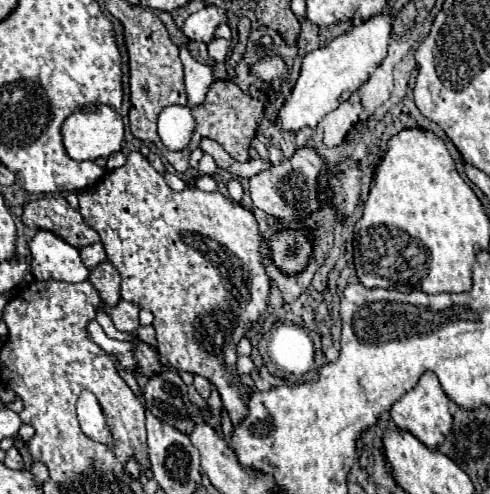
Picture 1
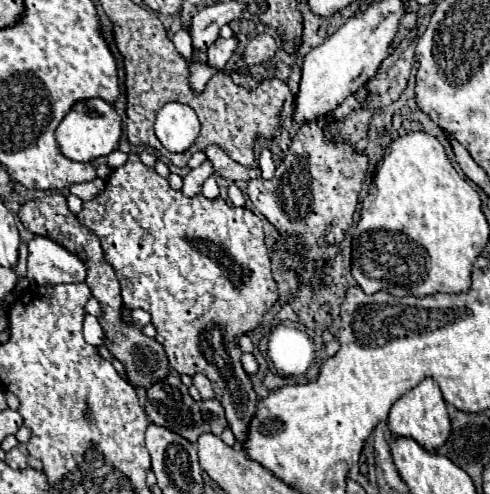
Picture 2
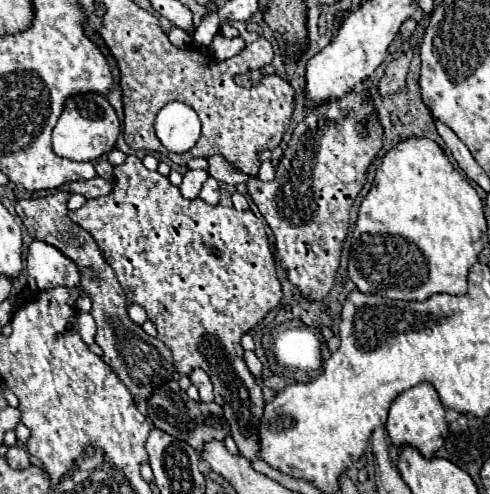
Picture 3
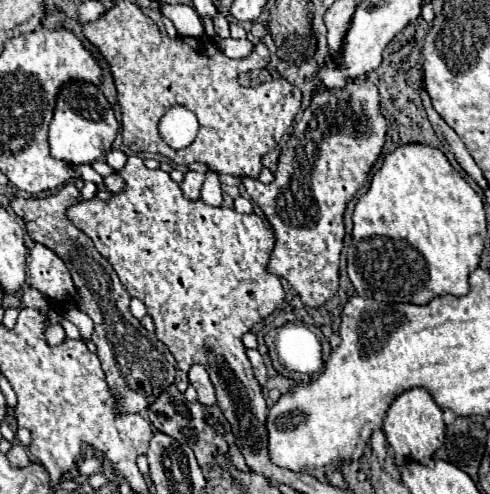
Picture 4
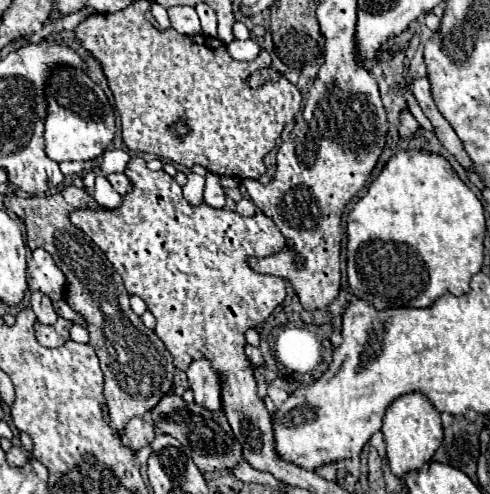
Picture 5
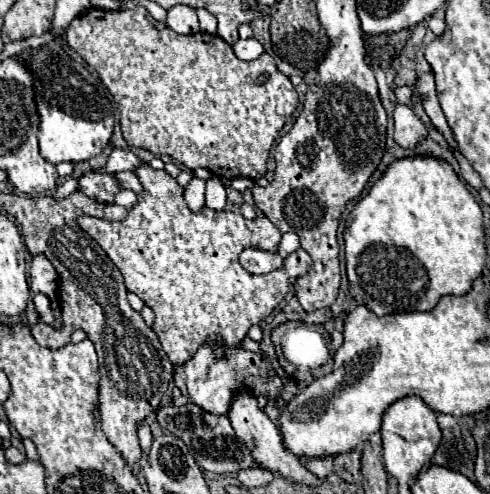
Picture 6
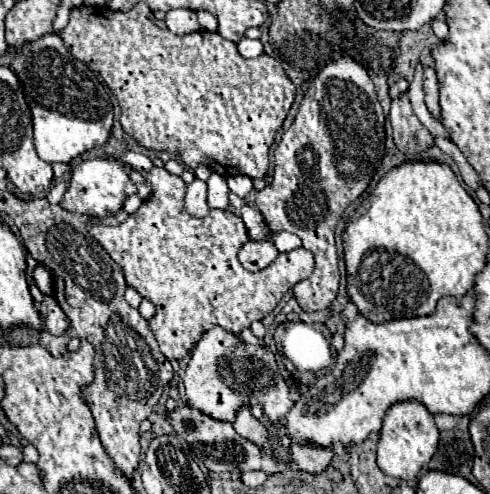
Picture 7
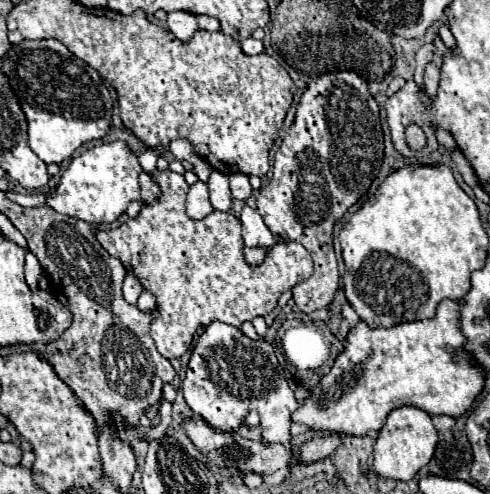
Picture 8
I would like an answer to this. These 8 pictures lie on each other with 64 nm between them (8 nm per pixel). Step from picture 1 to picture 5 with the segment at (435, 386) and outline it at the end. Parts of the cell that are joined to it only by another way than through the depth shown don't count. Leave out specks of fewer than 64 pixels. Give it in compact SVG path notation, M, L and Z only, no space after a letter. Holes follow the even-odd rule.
M422 392L404 394L388 406L382 424L382 434L386 440L386 454L390 468L398 478L402 478L402 474L410 470L420 470L424 464L428 464L444 440L440 412L432 406L432 402Z

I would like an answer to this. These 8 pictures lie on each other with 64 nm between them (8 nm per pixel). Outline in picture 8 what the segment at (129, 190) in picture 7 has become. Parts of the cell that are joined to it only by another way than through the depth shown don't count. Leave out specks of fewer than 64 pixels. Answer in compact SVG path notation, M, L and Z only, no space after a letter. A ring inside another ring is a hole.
M124 142L92 146L80 156L76 156L62 172L58 194L54 198L46 198L46 204L50 204L60 214L68 214L90 224L114 222L132 200L140 200L140 172L142 168L136 160L136 154L130 152Z

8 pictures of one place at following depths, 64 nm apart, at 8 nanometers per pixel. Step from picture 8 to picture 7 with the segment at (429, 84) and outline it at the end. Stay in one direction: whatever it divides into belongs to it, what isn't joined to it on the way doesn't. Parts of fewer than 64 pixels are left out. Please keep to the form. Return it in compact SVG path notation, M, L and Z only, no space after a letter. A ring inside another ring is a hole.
M426 68L426 70L424 70L424 92L426 92L428 112L430 112L438 122L442 122L440 104L438 104L438 80L436 80L434 68Z

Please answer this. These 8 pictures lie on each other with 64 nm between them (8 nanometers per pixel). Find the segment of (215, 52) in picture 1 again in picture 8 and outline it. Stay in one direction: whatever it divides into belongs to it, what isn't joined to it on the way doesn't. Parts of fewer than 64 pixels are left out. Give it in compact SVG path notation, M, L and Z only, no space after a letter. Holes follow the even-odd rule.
M246 38L242 42L242 52L248 54L248 56L256 56L256 54L262 54L264 48L262 48L262 40L254 40L254 38Z

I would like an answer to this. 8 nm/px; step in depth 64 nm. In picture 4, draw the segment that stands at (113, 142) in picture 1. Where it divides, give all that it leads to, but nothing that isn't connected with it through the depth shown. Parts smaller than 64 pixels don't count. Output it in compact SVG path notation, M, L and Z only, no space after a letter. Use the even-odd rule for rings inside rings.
M70 84L64 88L64 92L60 92L60 100L56 100L56 112L48 132L50 154L70 164L90 164L102 154L110 152L118 130L120 126L114 110L100 88L94 84Z

